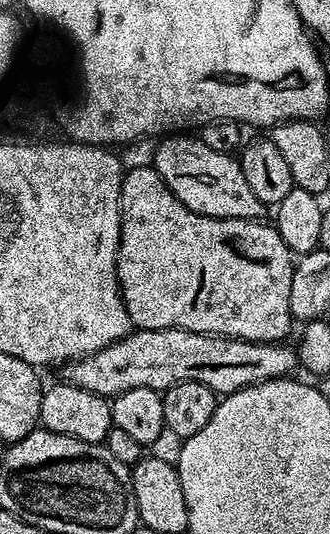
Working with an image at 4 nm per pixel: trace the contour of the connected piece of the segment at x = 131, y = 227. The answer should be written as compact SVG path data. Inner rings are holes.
M153 166L135 168L126 173L119 194L119 249L117 250L117 278L119 290L123 294L123 308L129 314L132 325L139 330L165 330L180 328L190 332L205 332L209 336L230 336L233 340L251 340L254 344L274 344L286 341L287 331L293 325L289 290L293 282L293 253L285 246L277 227L259 220L218 220L212 216L202 216L189 210L165 186L163 179Z

